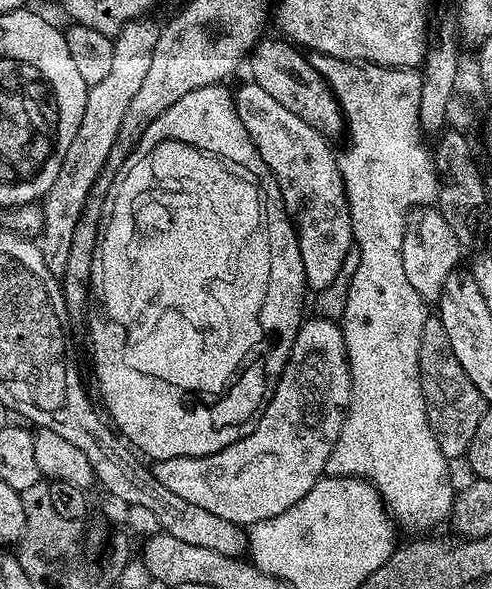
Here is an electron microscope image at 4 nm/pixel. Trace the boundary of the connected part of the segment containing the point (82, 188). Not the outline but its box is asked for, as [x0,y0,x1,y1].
[37,19,160,279]

